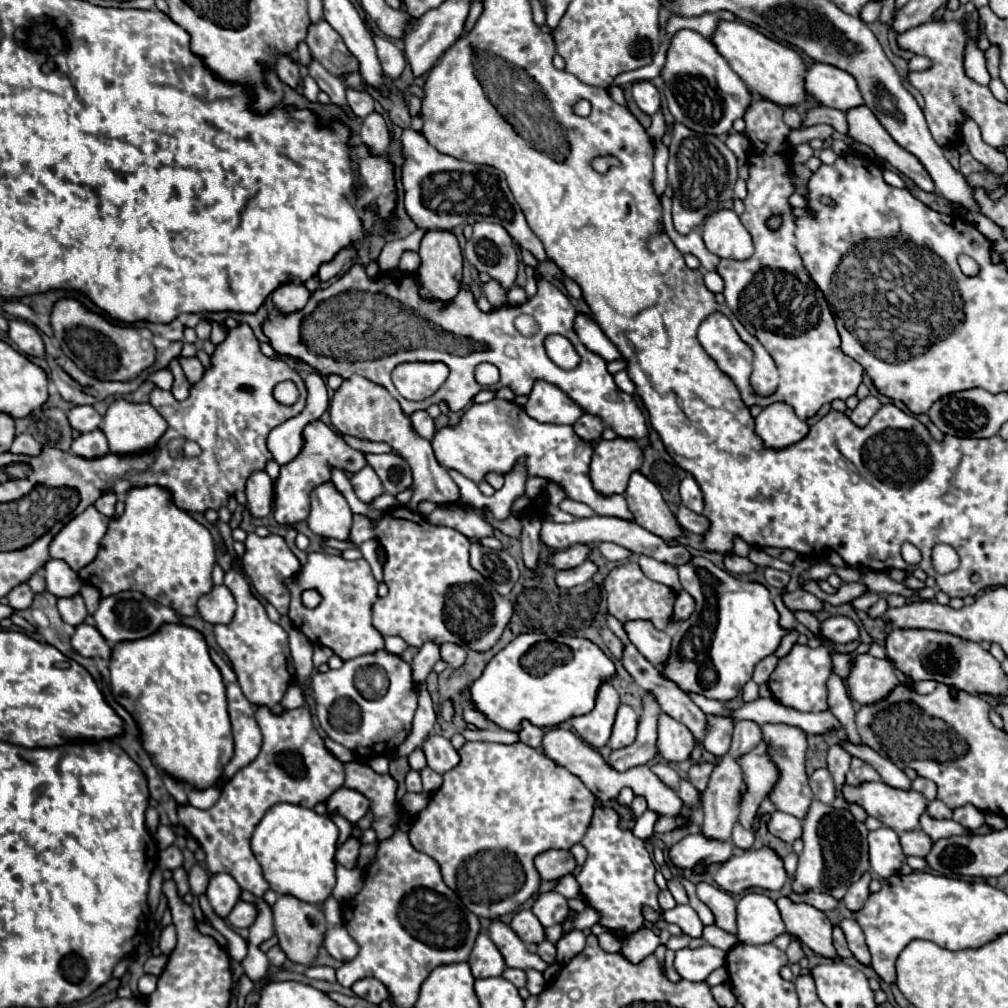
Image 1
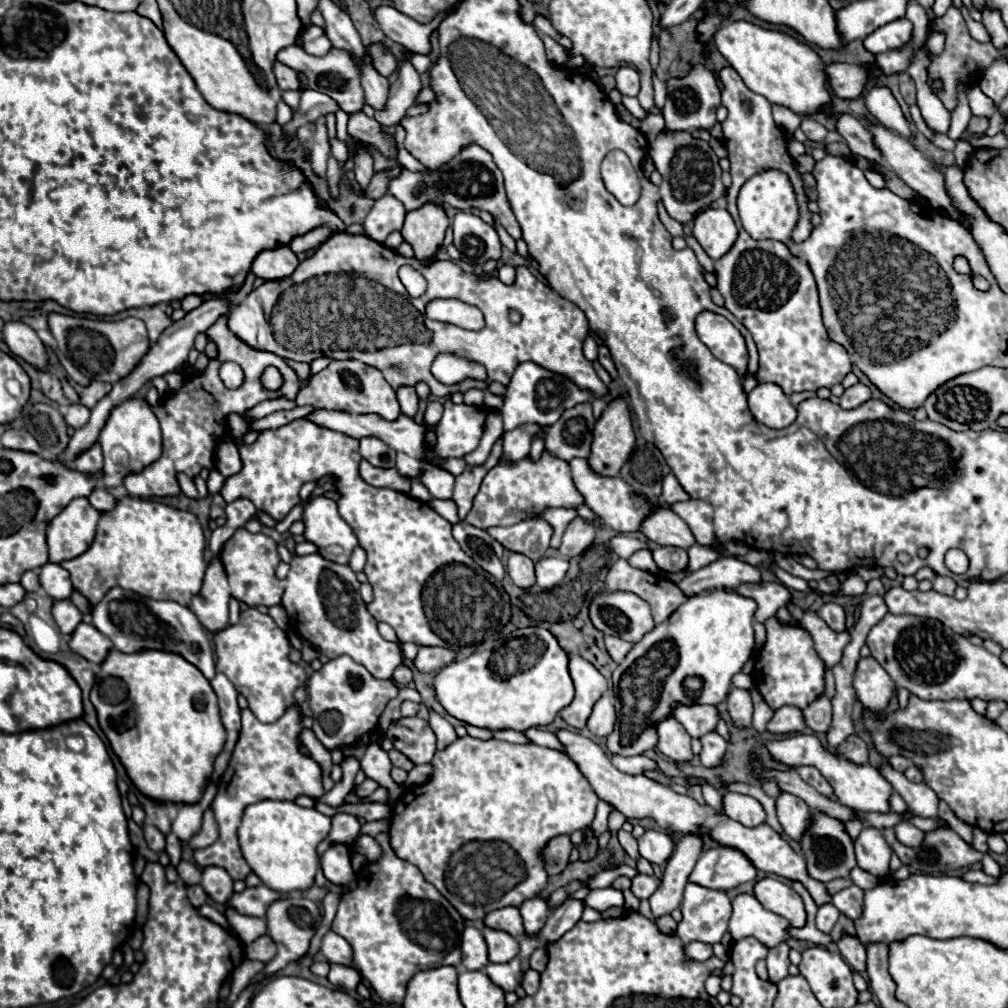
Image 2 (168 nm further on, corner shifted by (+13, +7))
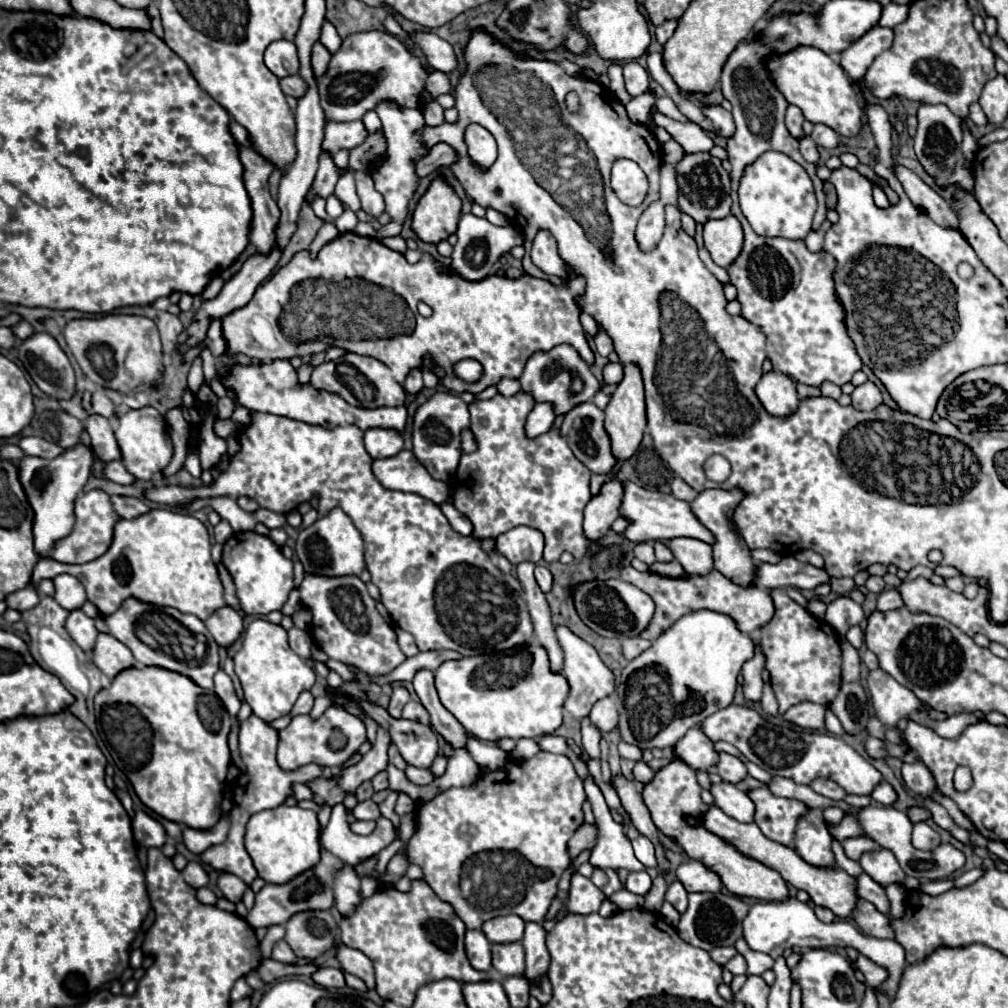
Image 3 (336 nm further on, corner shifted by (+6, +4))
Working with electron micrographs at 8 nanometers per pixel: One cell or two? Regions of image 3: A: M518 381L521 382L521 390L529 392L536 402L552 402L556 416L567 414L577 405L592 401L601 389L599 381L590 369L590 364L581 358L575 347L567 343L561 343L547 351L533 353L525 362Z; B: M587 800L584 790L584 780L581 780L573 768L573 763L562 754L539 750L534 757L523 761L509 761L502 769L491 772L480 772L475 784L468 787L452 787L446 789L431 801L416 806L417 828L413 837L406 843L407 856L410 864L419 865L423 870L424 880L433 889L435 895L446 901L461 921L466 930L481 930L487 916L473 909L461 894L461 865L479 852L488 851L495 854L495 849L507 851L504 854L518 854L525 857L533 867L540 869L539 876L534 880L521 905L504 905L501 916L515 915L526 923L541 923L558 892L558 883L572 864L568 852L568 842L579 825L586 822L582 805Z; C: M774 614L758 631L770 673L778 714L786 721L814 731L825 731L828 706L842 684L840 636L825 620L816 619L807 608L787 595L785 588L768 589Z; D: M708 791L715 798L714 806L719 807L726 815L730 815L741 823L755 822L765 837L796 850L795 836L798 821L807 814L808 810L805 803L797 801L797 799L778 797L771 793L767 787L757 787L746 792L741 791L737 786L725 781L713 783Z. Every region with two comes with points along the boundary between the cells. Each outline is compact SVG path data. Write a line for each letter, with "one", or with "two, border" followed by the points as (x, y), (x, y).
A: one
B: one
C: two, border (827, 706), (812, 701), (798, 702), (793, 704), (782, 716)
D: two, border (746, 791), (746, 795), (754, 805), (753, 821)

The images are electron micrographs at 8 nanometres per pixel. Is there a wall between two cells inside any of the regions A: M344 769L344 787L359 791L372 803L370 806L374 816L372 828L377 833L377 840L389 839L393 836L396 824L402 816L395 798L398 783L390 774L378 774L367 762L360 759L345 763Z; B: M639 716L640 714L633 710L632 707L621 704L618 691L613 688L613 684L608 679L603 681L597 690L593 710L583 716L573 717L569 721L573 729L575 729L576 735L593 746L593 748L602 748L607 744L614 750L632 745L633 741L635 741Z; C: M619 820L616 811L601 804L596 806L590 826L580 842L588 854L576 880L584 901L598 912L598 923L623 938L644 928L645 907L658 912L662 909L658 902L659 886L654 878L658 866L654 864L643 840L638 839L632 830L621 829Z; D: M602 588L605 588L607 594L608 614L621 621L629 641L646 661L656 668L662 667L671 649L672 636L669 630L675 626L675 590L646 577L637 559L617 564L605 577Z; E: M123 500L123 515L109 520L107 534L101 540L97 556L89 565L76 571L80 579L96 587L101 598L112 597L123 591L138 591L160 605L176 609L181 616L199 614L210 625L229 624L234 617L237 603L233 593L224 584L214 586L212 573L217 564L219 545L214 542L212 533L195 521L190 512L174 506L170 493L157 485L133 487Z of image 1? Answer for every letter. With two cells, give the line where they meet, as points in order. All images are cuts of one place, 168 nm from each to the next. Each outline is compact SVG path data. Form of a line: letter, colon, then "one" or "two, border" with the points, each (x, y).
A: one
B: two, border (622, 704), (616, 710), (607, 744)
C: one
D: two, border (622, 623), (625, 620), (631, 619), (647, 619), (658, 628), (668, 630)
E: two, border (213, 585), (209, 592), (203, 594), (197, 600), (198, 613)

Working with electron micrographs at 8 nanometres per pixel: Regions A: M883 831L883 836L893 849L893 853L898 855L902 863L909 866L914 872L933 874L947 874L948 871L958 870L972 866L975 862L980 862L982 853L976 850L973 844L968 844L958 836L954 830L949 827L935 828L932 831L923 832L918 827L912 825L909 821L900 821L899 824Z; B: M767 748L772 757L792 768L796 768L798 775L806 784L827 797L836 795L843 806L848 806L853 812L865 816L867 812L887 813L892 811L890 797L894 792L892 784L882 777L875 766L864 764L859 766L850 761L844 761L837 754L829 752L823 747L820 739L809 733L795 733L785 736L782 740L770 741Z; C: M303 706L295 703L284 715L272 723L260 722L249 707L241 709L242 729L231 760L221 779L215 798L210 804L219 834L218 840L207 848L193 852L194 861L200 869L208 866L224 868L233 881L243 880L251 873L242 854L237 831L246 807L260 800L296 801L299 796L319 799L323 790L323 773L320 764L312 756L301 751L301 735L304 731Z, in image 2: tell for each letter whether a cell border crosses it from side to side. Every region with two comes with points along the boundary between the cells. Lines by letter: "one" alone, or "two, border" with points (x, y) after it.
A: two, border (925, 832), (921, 844), (917, 848), (909, 847), (897, 841), (894, 838), (894, 834)
B: two, border (796, 768), (804, 764), (813, 765), (832, 788), (833, 793)
C: one

